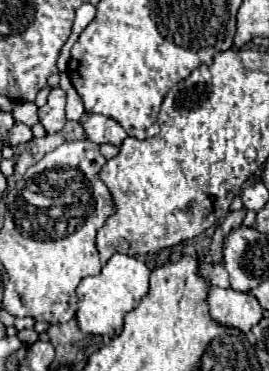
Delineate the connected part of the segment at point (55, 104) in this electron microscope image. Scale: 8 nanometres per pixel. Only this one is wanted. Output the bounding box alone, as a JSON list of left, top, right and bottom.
[38,87,66,133]

